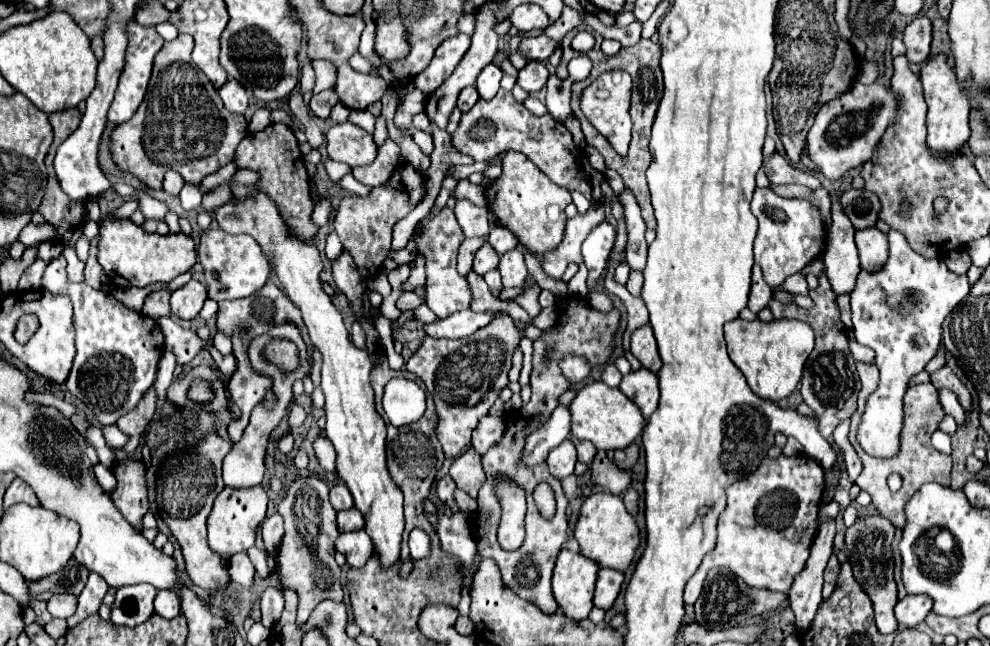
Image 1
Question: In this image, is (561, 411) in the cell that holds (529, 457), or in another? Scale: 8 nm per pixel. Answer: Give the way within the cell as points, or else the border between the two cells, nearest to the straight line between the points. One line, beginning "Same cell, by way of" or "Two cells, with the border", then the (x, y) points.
Same cell, by way of (530, 458), (546, 445)

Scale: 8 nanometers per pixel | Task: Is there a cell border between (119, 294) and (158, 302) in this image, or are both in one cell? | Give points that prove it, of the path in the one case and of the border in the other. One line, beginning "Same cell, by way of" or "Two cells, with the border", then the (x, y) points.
Two cells, with the border (141, 311), (145, 304), (145, 300), (150, 293), (165, 291)

